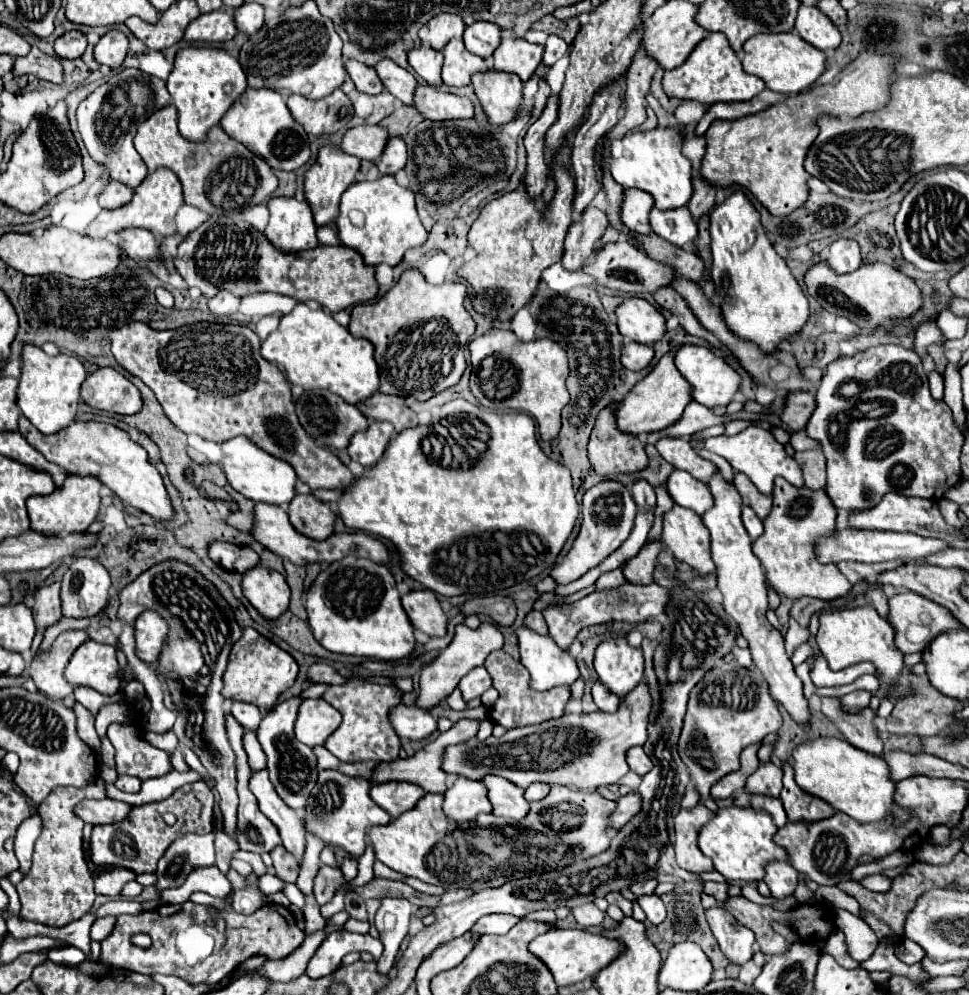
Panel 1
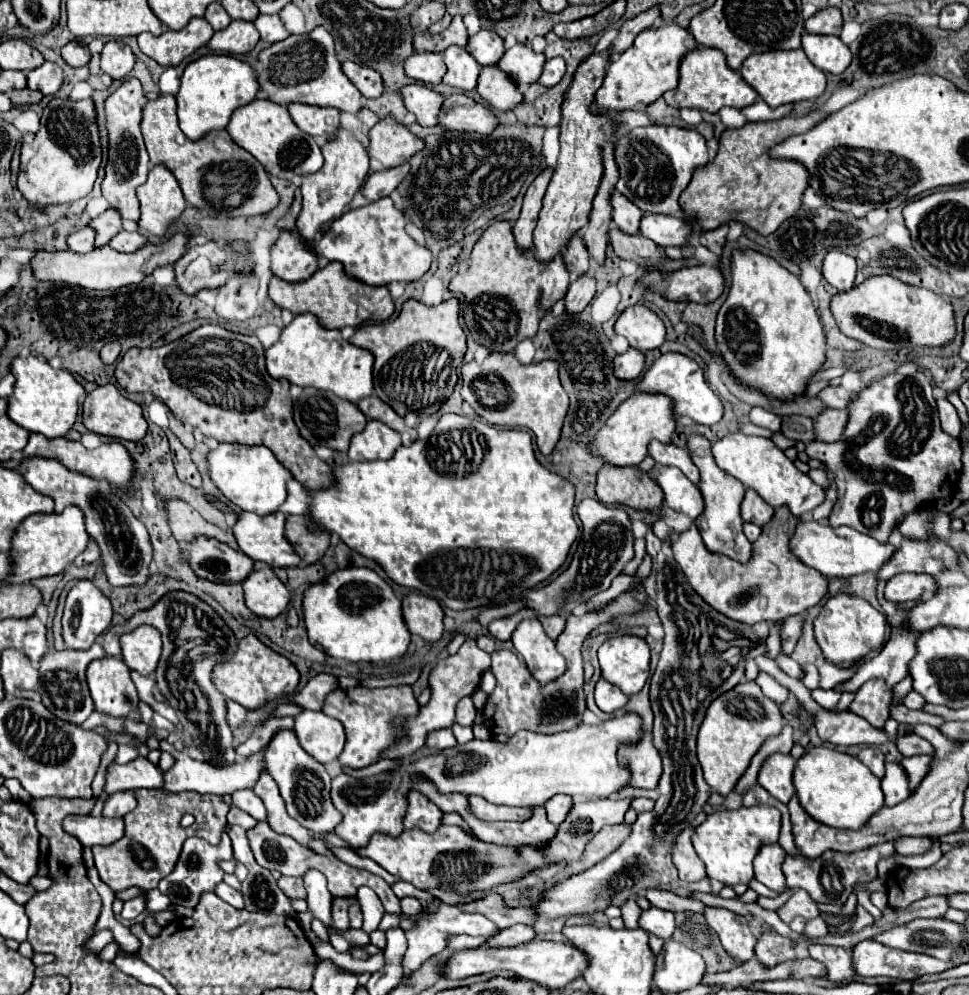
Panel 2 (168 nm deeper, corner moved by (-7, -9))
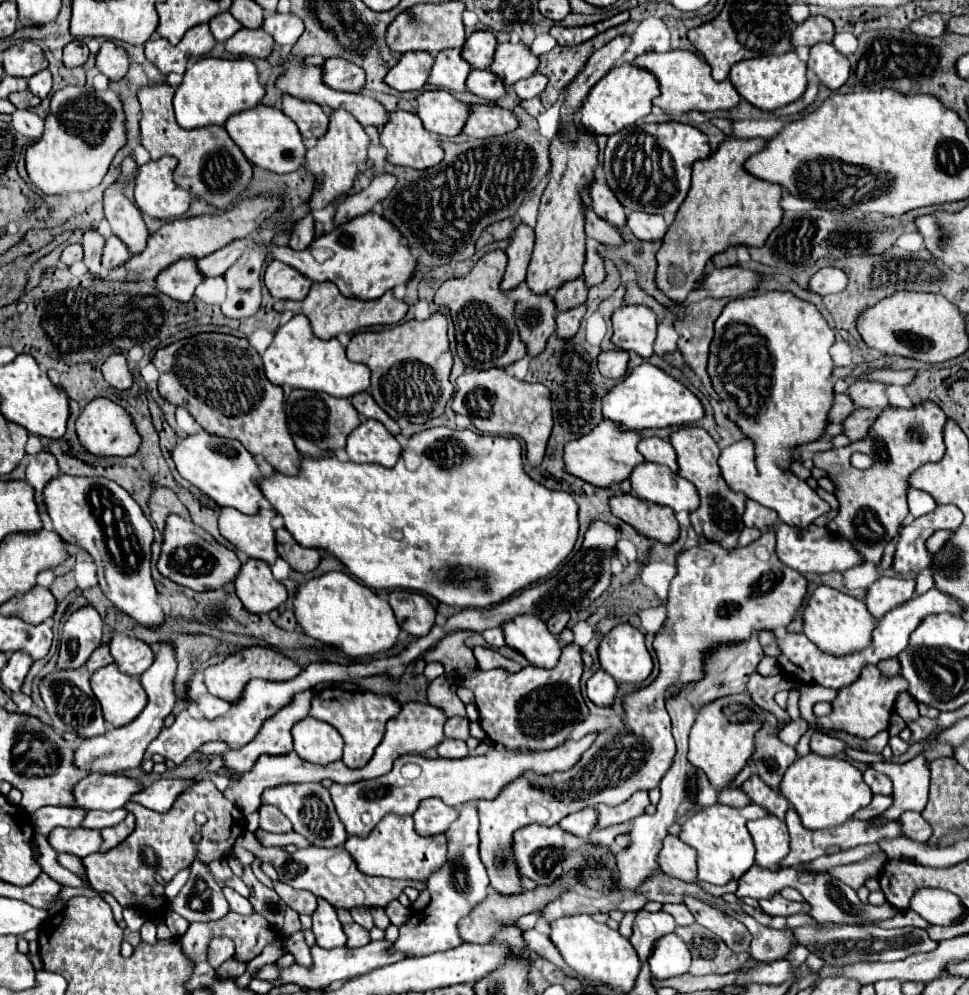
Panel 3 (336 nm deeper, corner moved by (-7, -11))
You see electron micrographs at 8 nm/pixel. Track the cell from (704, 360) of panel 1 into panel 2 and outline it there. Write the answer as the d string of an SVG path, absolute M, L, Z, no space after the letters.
M663 354L661 358L657 358L641 376L637 388L637 392L645 392L645 394L665 394L673 400L673 418L681 418L681 416L689 416L691 420L695 420L697 424L717 424L723 416L723 404L721 400L713 394L713 390L709 388L703 370L697 366L695 360L691 360L689 356L683 354Z

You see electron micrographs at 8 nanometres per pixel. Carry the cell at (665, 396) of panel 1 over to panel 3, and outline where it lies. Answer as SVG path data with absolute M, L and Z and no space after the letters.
M601 420L601 424L595 430L565 444L565 468L569 474L595 486L611 486L611 482L623 482L625 478L629 478L629 474L637 464L645 462L645 458L637 450L639 442L641 432L623 430L621 424Z

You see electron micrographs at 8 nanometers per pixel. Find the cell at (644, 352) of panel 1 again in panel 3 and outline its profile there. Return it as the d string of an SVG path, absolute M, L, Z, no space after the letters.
M625 350L599 354L599 370L605 378L613 378L613 380L623 378L627 374L627 364L629 364L629 352Z

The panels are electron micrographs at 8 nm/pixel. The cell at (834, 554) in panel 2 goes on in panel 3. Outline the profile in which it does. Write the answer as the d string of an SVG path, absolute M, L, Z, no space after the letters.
M781 524L775 530L775 534L777 534L779 560L801 574L807 574L807 572L815 572L815 574L845 572L849 568L863 564L859 552L849 544L849 540L841 540L841 536L833 536L825 526L809 524L807 528L793 528L793 526Z

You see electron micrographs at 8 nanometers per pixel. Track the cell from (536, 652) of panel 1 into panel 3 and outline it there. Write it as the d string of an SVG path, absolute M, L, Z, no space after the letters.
M525 614L503 624L505 642L521 652L537 668L555 668L561 656L557 638L547 630L545 622L537 616Z

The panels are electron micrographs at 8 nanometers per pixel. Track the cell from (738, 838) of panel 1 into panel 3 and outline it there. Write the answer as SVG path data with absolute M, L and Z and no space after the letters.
M749 804L745 808L731 808L731 806L709 806L697 812L693 818L689 818L681 826L679 838L693 846L697 850L697 868L699 868L699 880L705 880L709 884L719 884L725 886L731 880L739 880L751 866L753 866L753 840L747 832L747 822L765 818L767 812L765 808L757 804Z

